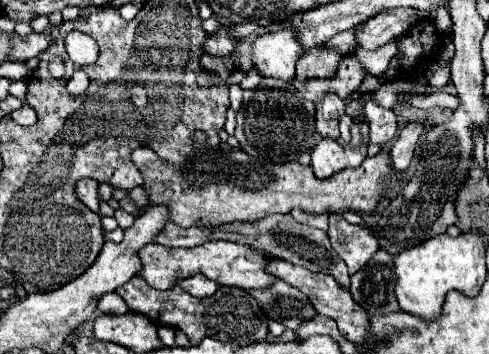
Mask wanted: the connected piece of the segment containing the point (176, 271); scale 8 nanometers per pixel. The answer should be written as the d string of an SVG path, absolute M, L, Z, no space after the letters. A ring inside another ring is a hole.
M223 240L205 242L197 248L169 248L169 246L151 242L139 250L139 256L141 256L141 264L143 264L143 270L139 272L139 276L143 280L147 280L147 284L151 288L157 288L157 290L169 290L175 286L177 280L189 278L193 274L203 274L217 284L245 288L245 290L247 288L267 288L275 280L271 274L267 274L263 270L267 264L265 252L257 252L249 246L233 244L233 242L229 244Z

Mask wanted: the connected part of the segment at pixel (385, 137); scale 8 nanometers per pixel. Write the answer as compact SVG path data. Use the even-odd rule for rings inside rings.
M367 102L365 104L365 118L369 122L371 128L371 144L387 144L393 140L395 132L397 132L397 116L393 114L393 110L389 108L381 108L375 102Z

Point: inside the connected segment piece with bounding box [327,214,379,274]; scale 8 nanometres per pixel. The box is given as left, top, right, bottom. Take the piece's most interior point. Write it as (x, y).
(355, 244)

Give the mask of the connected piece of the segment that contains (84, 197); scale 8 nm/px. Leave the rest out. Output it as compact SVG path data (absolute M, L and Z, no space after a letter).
M81 178L75 186L77 198L93 212L99 210L99 194L97 194L97 180L93 178Z

